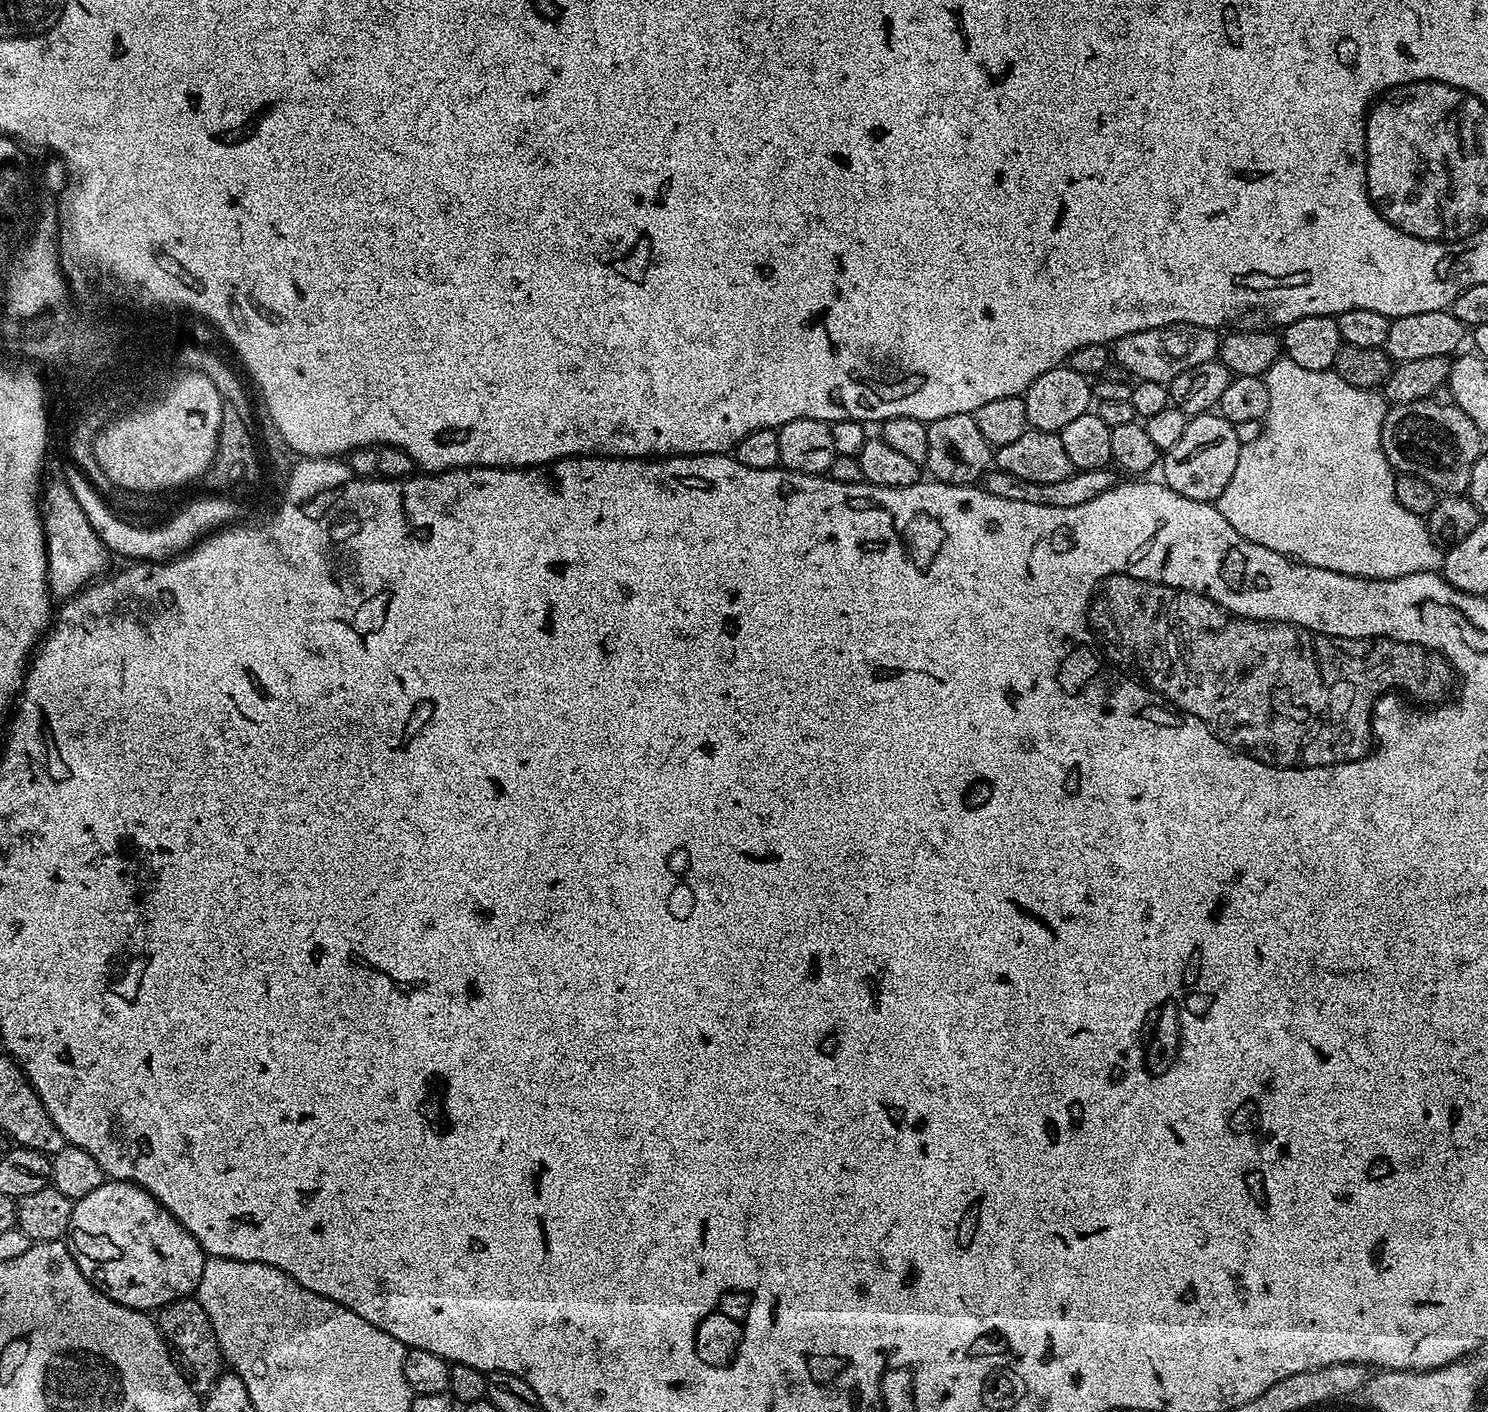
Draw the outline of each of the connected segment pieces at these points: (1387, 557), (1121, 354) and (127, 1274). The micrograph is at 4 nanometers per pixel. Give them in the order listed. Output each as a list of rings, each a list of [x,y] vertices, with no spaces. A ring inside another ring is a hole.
[[[1287,358],[1276,360],[1274,366],[1270,366],[1270,370],[1262,378],[1266,382],[1266,390],[1270,390],[1270,410],[1262,421],[1260,436],[1241,447],[1238,466],[1234,466],[1234,474],[1226,490],[1222,490],[1222,494],[1214,502],[1222,518],[1226,518],[1226,522],[1230,522],[1230,526],[1234,526],[1234,530],[1238,530],[1242,538],[1258,546],[1266,546],[1266,550],[1274,550],[1302,564],[1318,566],[1322,570],[1334,570],[1338,574],[1364,576],[1367,580],[1393,580],[1406,574],[1440,572],[1444,567],[1445,549],[1429,532],[1425,517],[1406,510],[1406,506],[1402,506],[1402,502],[1398,502],[1396,497],[1397,473],[1382,450],[1382,426],[1390,407],[1389,401],[1385,400],[1379,391],[1350,386],[1350,382],[1346,382],[1346,378],[1342,378],[1334,370],[1306,370],[1303,366],[1298,366],[1298,362]]]
[[[1168,324],[1164,328],[1151,328],[1134,334],[1126,334],[1115,341],[1115,363],[1125,367],[1132,378],[1137,381],[1158,382],[1171,385],[1182,370],[1190,370],[1193,366],[1202,366],[1202,362],[1217,359],[1221,337],[1217,329],[1193,324]]]
[[[105,1179],[98,1190],[72,1205],[72,1217],[66,1237],[78,1270],[82,1270],[93,1288],[127,1308],[151,1313],[165,1308],[175,1300],[187,1300],[193,1295],[202,1278],[206,1254],[202,1246],[146,1189],[130,1180]]]

